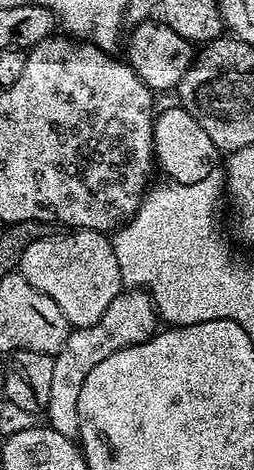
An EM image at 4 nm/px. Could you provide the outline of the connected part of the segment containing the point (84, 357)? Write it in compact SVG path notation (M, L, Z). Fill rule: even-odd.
M132 287L122 291L106 307L106 315L98 323L81 329L73 328L64 341L64 346L52 357L54 365L54 383L50 383L50 399L46 408L47 424L62 435L75 438L80 431L78 415L78 395L82 391L82 383L106 355L114 351L122 351L131 345L148 341L158 329L158 314L152 304L152 296L143 288Z

